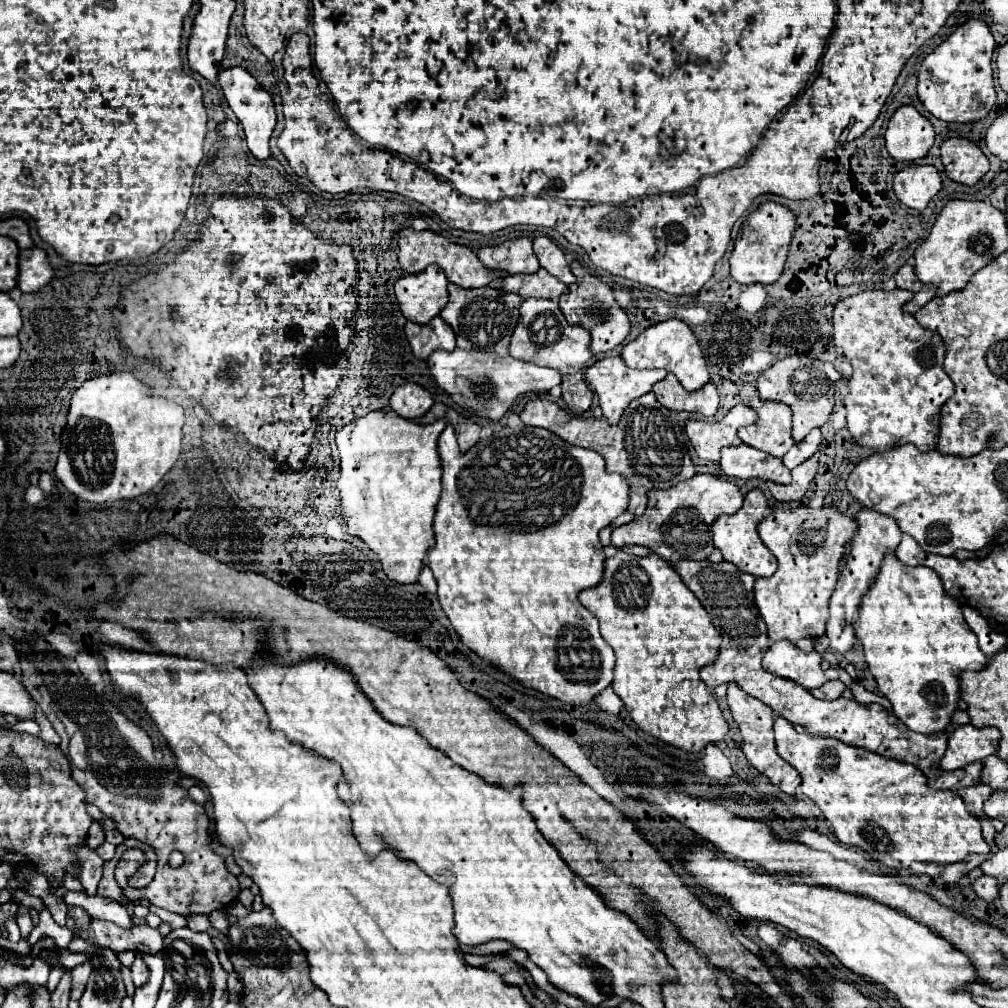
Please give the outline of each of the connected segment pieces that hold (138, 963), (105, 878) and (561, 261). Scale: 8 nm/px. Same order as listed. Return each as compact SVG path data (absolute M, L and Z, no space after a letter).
M136 959L130 969L132 969L132 981L134 981L136 987L140 987L140 985L144 985L148 981L150 969L148 969L148 965L142 959Z
M112 859L104 863L104 875L100 879L96 895L118 901L118 885L116 885L116 879L114 879L114 873L112 873Z
M544 235L536 237L534 239L534 253L536 253L538 261L540 261L540 267L544 267L558 281L562 281L566 285L574 283L574 275L572 275L566 259L564 259L564 253L554 241L550 241Z

